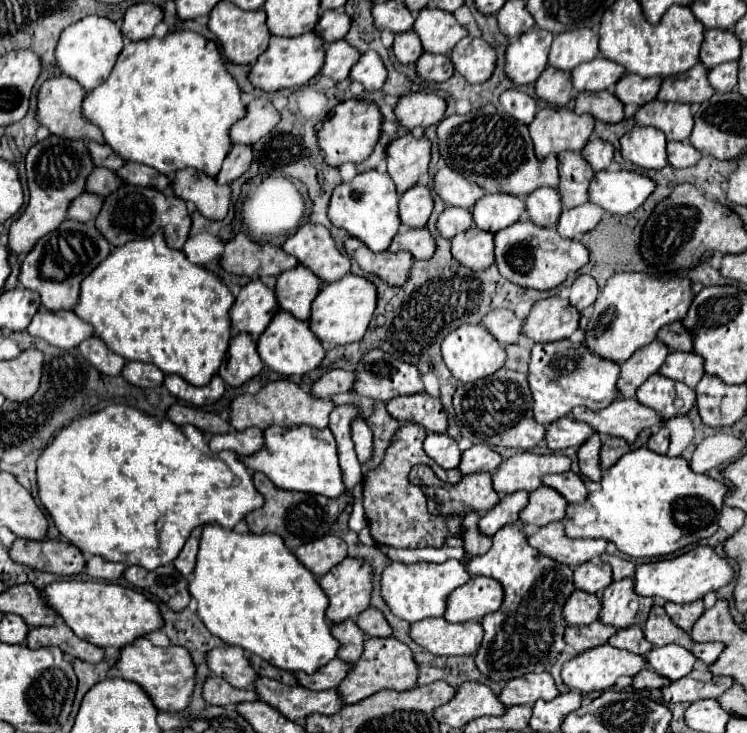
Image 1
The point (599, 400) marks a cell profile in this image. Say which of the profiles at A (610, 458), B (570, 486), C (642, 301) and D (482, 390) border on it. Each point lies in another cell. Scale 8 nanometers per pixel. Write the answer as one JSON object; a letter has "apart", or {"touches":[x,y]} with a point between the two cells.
{"A":"apart","B":"apart","C":{"touches":[599,356]},"D":{"touches":[532,403]}}

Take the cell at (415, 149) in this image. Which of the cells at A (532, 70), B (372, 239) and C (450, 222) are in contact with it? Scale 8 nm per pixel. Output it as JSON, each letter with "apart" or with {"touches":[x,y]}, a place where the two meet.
{"A":"apart","B":{"touches":[393,182]},"C":"apart"}

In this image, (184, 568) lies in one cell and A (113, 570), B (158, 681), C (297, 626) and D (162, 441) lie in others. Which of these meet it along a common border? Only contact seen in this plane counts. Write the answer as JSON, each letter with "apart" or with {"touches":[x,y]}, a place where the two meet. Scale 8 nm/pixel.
{"A":"apart","B":"apart","C":{"touches":[196,559]},"D":{"touches":[181,548]}}

